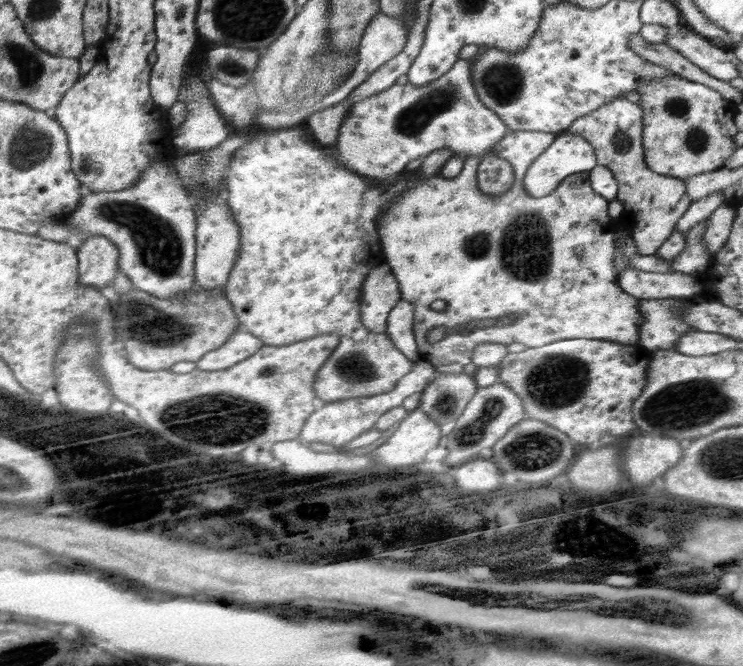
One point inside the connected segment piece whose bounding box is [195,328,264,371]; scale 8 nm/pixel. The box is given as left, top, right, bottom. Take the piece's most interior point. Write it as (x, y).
(242, 344)

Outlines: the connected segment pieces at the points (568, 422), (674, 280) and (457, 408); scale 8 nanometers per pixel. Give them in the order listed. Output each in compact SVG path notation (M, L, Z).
M569 339L552 342L544 346L526 348L517 354L509 353L497 364L497 367L499 368L499 381L507 384L519 396L526 419L541 420L546 424L552 425L552 428L557 428L560 432L564 432L566 436L569 436L577 444L589 444L592 446L592 442L596 442L596 440L618 440L618 438L625 438L634 434L636 425L631 416L632 404L640 396L640 393L644 391L645 384L647 383L647 365L650 359L651 351L645 350L640 345L628 346L627 344L606 340Z
M633 266L619 275L619 285L624 292L638 299L690 298L706 289L695 274L653 273L636 270Z
M436 373L433 381L422 391L419 409L425 412L442 430L444 424L454 422L466 408L479 388L474 375Z

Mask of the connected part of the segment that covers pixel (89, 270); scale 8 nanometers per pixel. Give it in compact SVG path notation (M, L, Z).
M105 236L88 237L75 249L79 283L98 289L112 286L119 271L119 248Z

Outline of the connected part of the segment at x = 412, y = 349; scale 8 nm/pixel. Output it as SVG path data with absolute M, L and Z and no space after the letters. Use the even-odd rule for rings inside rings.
M401 298L389 312L386 336L402 355L416 363L421 357L413 334L413 314L413 304Z

